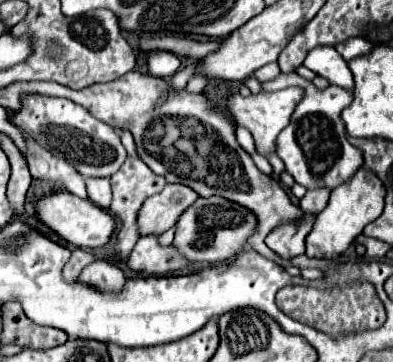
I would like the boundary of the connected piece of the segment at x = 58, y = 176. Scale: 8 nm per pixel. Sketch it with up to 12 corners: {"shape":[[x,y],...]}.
{"shape":[[24,137],[30,175],[88,199],[84,177],[72,165]]}

